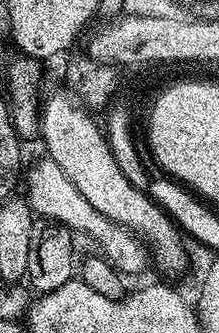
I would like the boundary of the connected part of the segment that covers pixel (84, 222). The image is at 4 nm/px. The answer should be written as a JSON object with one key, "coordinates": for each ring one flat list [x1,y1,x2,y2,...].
{"coordinates":[[42,159,28,169,29,166,23,173,23,185,25,181,23,196,38,218,45,217,41,219,49,223,65,225,68,229,72,229,74,234,86,233,87,236,94,237,98,247,101,248,98,250,123,275,139,273,147,263,149,264,147,249,141,238,129,232,128,229,124,229,122,225,117,225,111,219,107,219,107,215,99,215,99,211,95,211,95,207,91,207,91,203,87,203,83,195,79,195,79,187,75,187,75,183,71,183,71,179,63,175,59,163]]}

